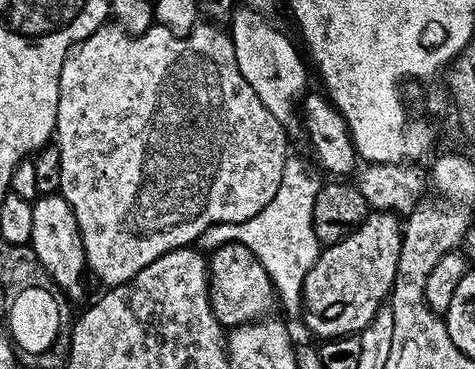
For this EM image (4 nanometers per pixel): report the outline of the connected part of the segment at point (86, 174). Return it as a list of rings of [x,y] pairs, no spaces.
[[[105,22],[98,30],[94,30],[94,34],[90,34],[82,43],[77,44],[75,49],[69,52],[68,57],[64,60],[62,74],[60,75],[60,89],[58,90],[58,114],[56,115],[54,143],[57,150],[60,151],[61,156],[61,182],[58,191],[59,195],[64,197],[65,202],[67,202],[76,213],[83,233],[83,245],[85,249],[90,250],[91,263],[93,265],[96,263],[98,267],[105,268],[108,272],[116,272],[116,279],[114,280],[117,285],[127,283],[136,272],[149,266],[149,264],[159,258],[160,255],[164,255],[168,251],[173,251],[176,248],[187,248],[195,245],[199,235],[211,224],[240,223],[244,219],[254,218],[254,214],[261,212],[261,210],[263,210],[270,202],[270,198],[274,198],[274,194],[278,194],[278,186],[282,186],[282,170],[290,158],[290,152],[288,152],[290,137],[278,120],[274,118],[274,114],[270,114],[267,107],[262,104],[261,99],[255,94],[250,83],[246,82],[242,70],[238,68],[236,51],[232,45],[231,35],[229,35],[223,27],[213,26],[208,22],[201,23],[199,26],[191,29],[187,34],[173,32],[171,28],[165,28],[163,26],[153,26],[148,28],[145,32],[133,34],[120,27],[120,25],[115,22]]]

